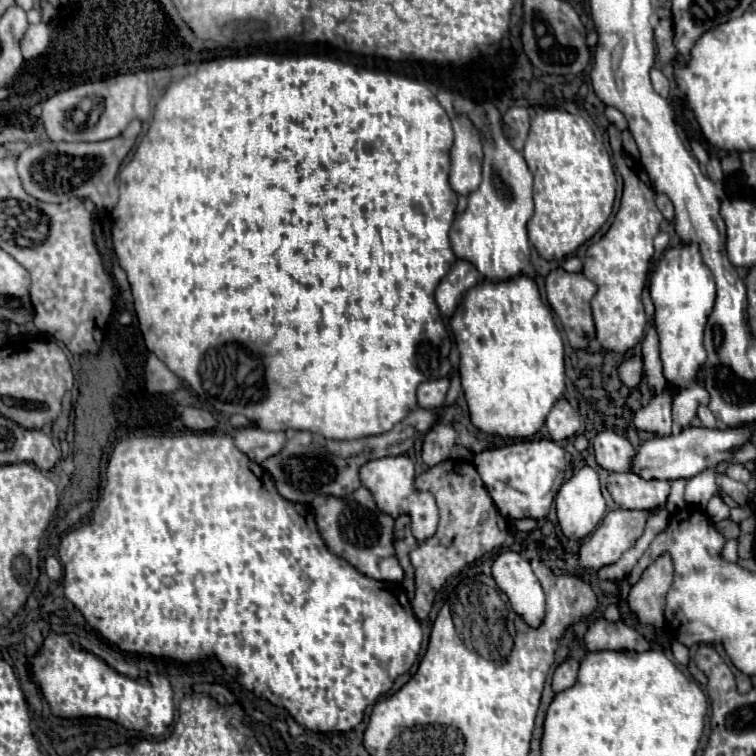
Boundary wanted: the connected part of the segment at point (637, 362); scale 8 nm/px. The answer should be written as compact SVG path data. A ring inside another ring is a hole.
M640 356L626 358L618 368L618 376L628 388L636 388L642 380L642 374L644 374L644 368L642 368L642 358Z

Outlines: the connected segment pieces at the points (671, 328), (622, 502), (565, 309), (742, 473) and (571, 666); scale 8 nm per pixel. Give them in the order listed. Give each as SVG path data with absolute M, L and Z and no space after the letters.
M684 242L668 248L650 278L650 294L656 306L656 330L660 336L660 358L664 364L664 376L678 390L672 404L674 422L684 428L696 416L696 408L700 404L708 404L708 392L696 382L696 372L706 362L702 338L708 314L714 308L716 286L712 272L702 262L700 248L696 244Z
M610 472L606 488L612 500L626 510L648 510L660 506L670 492L670 484L664 480L644 480L634 472Z
M554 268L546 276L548 302L550 302L552 310L558 314L558 318L564 326L566 338L568 338L568 342L574 350L586 350L590 346L590 342L594 340L594 336L596 336L594 322L592 322L592 312L590 312L590 300L596 294L596 290L598 290L598 286L592 280L588 280L582 272L570 274L564 268Z
M738 462L728 464L726 474L728 474L730 478L734 478L734 480L740 480L740 482L748 482L748 480L750 480L750 472L748 472L742 464L738 464Z
M568 658L566 662L562 662L554 676L552 676L552 690L554 692L562 692L566 688L570 688L576 682L576 674L578 674L578 660Z

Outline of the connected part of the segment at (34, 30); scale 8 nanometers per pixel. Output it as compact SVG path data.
M44 22L30 24L24 38L22 38L22 42L20 42L20 52L22 52L26 62L34 62L46 52L48 44L50 44L48 26Z

